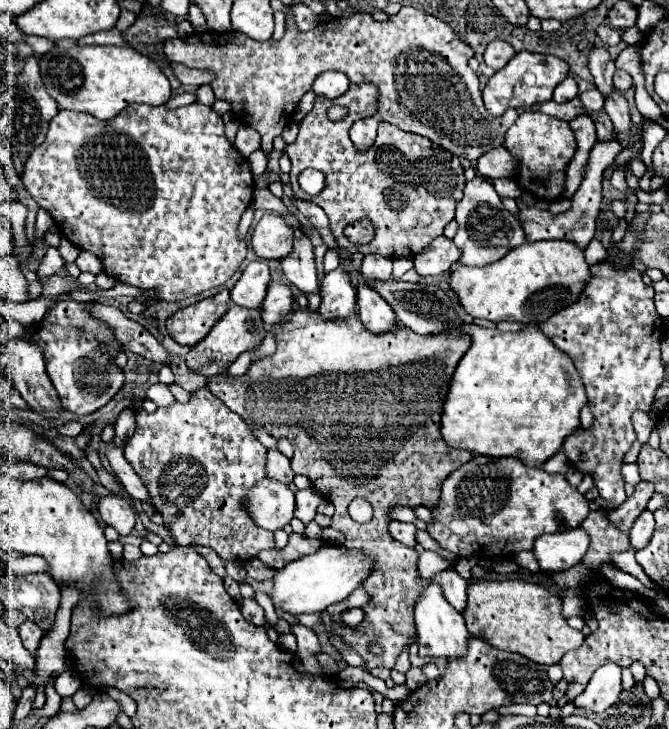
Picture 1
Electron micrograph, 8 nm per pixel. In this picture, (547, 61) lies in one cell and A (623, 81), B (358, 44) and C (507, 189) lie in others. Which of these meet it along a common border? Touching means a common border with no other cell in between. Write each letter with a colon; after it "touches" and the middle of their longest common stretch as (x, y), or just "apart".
A: apart
B: touches (490, 113)
C: apart

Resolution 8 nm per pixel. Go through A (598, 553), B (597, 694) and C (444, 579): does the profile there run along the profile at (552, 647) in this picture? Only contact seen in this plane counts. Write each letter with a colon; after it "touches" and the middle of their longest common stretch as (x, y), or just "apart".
A: apart
B: apart
C: touches (466, 598)

